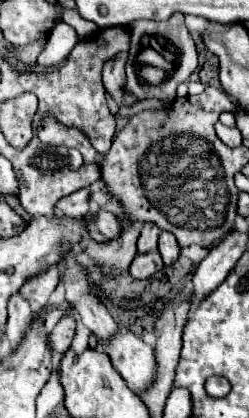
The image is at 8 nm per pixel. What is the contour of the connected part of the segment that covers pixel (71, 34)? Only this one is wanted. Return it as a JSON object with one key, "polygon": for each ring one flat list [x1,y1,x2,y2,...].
{"polygon":[[57,22,53,32,49,34,47,48,37,56,37,64,43,68,51,68,51,66,61,64,69,56,69,52,73,50,73,46,77,42,79,42,77,32,69,24]]}

